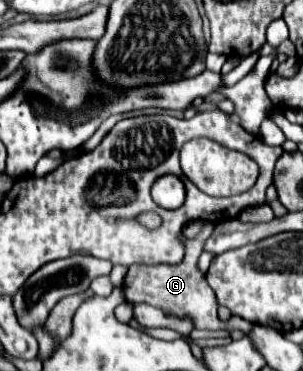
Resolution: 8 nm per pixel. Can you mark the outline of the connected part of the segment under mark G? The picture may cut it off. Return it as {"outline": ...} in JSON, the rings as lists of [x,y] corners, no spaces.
{"outline":[[[203,223],[203,229],[199,231],[197,237],[187,239],[183,237],[183,245],[185,245],[185,257],[181,263],[177,265],[131,265],[129,273],[125,277],[125,295],[129,303],[149,303],[155,305],[159,309],[163,309],[165,313],[175,313],[179,317],[191,317],[195,321],[197,329],[224,329],[229,332],[232,330],[241,330],[245,334],[253,328],[253,324],[244,319],[232,316],[228,321],[221,321],[217,317],[217,299],[213,295],[213,289],[207,285],[205,275],[201,275],[197,261],[199,255],[205,247],[205,241],[211,237],[213,233],[213,223]]]}

